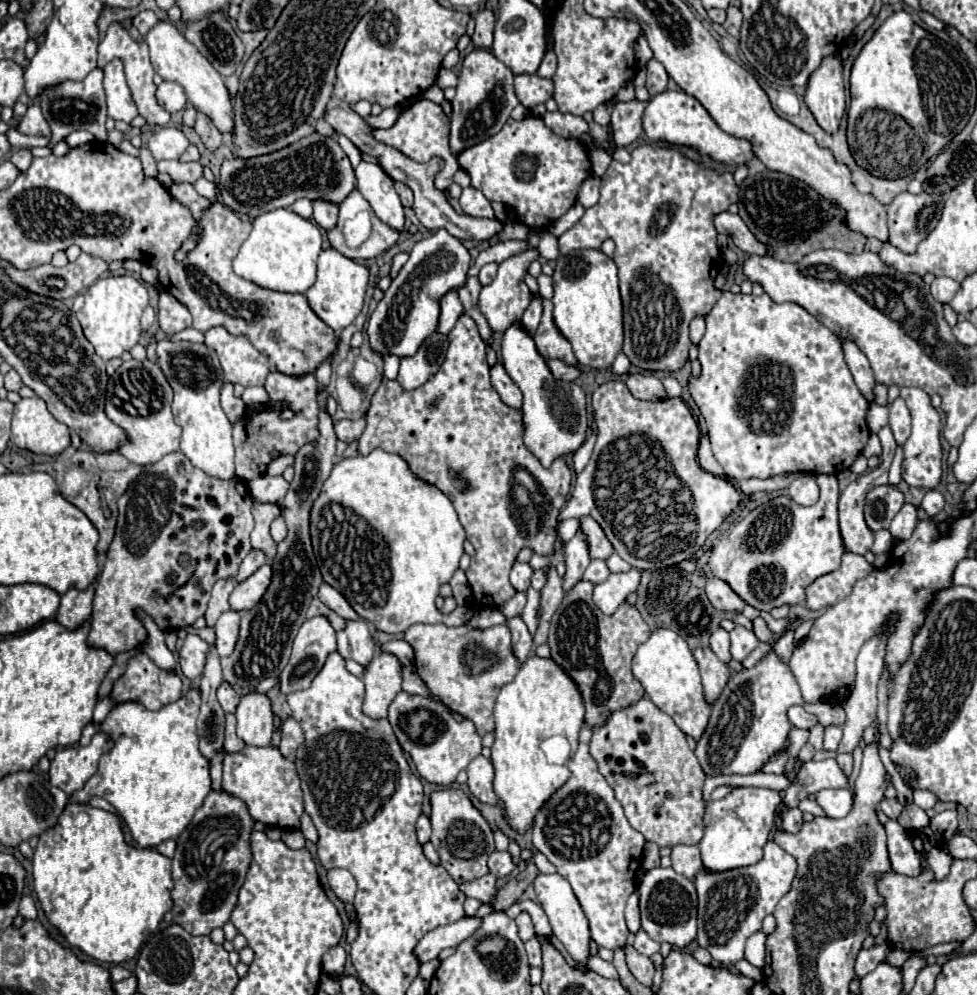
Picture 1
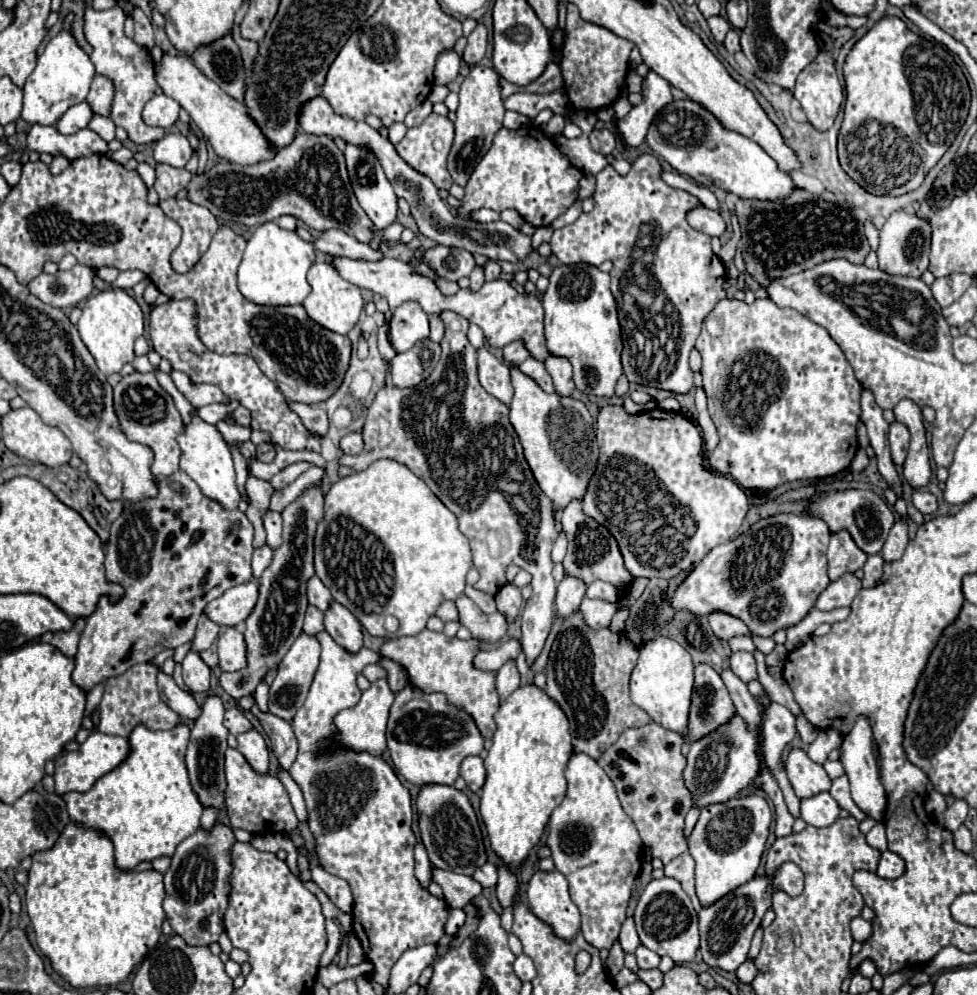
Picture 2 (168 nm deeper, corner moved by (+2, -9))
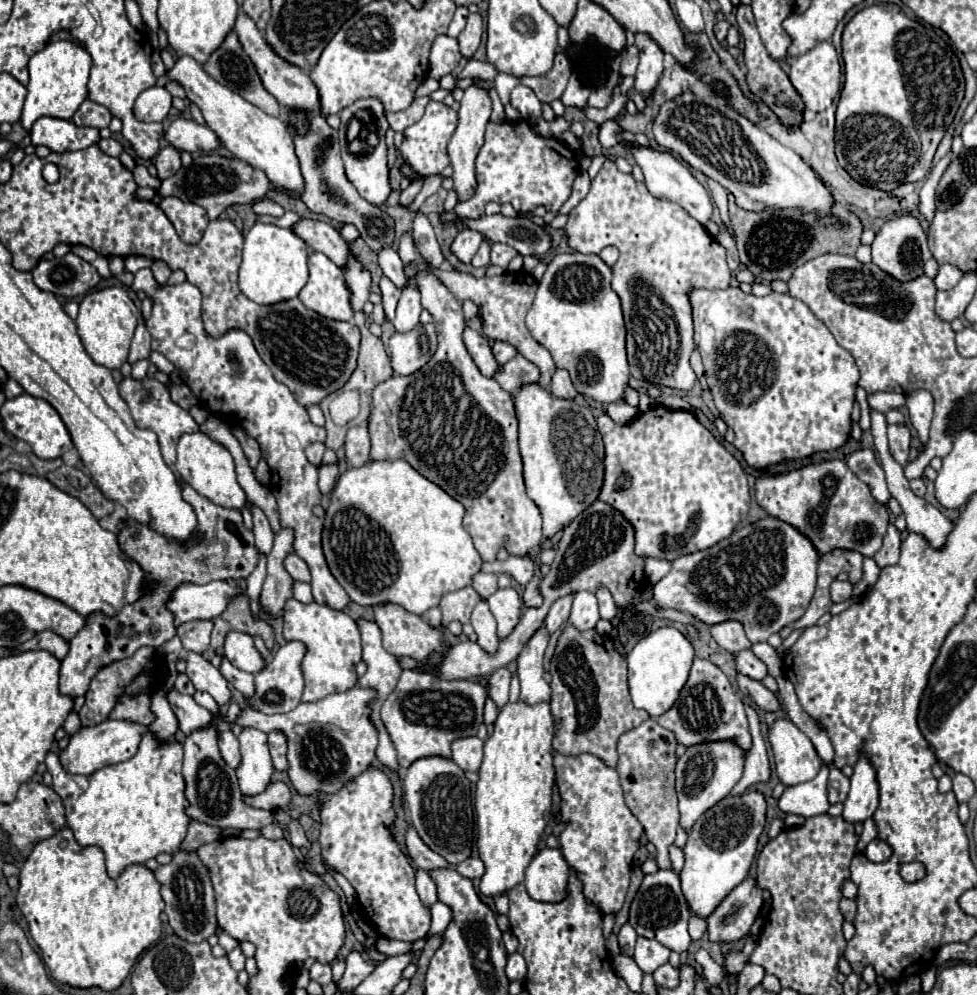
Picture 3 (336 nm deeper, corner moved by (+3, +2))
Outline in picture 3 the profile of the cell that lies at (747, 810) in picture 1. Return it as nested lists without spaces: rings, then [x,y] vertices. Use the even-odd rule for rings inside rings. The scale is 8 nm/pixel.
[[[747,792],[723,798],[697,820],[683,848],[685,866],[679,872],[681,890],[693,916],[707,920],[707,916],[723,902],[723,896],[747,878],[757,852],[757,840],[765,828],[765,812],[767,804],[763,794]]]

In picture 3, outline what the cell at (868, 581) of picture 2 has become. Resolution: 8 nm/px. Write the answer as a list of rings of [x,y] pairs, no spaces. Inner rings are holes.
[[[865,558],[865,560],[863,560],[863,578],[861,578],[861,582],[855,586],[853,596],[861,596],[861,594],[869,592],[869,590],[875,586],[875,582],[877,582],[879,572],[881,572],[881,570],[879,570],[877,562],[875,562],[873,558]]]

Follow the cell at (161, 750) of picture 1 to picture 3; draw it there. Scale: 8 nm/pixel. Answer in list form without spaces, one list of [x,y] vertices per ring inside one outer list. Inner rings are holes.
[[[153,734],[143,736],[131,760],[105,766],[91,776],[69,774],[61,768],[57,754],[47,754],[45,764],[53,776],[53,790],[63,800],[67,826],[81,846],[99,846],[103,850],[111,878],[117,878],[131,864],[145,864],[161,852],[175,854],[179,850],[191,822],[185,814],[181,760],[183,746],[177,740],[161,744]]]

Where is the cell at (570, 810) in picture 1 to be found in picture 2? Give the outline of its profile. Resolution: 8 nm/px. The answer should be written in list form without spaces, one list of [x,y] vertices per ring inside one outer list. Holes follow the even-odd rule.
[[[574,753],[566,767],[566,781],[568,781],[568,793],[552,813],[552,819],[548,821],[546,847],[552,853],[556,871],[560,871],[570,883],[570,897],[582,915],[584,939],[596,949],[610,949],[614,941],[618,941],[622,921],[626,919],[626,907],[630,901],[632,885],[642,867],[640,863],[642,839],[632,819],[624,813],[610,777],[592,757],[584,753]]]

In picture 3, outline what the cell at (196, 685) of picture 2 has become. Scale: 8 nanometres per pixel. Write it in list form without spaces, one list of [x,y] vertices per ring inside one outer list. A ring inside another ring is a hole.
[[[189,652],[189,656],[187,656],[187,676],[189,676],[189,680],[193,682],[195,690],[209,692],[219,706],[229,704],[229,700],[231,700],[231,690],[229,690],[227,680],[225,680],[225,678],[221,676],[221,672],[219,672],[211,662],[207,662],[201,654]]]

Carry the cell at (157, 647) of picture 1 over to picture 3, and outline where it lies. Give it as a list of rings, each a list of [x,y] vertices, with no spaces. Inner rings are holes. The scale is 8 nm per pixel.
[[[171,690],[167,694],[167,698],[169,698],[169,704],[171,704],[177,720],[179,720],[179,728],[183,730],[185,736],[195,732],[195,728],[207,728],[207,724],[211,724],[213,716],[203,706],[197,706],[191,696]]]

